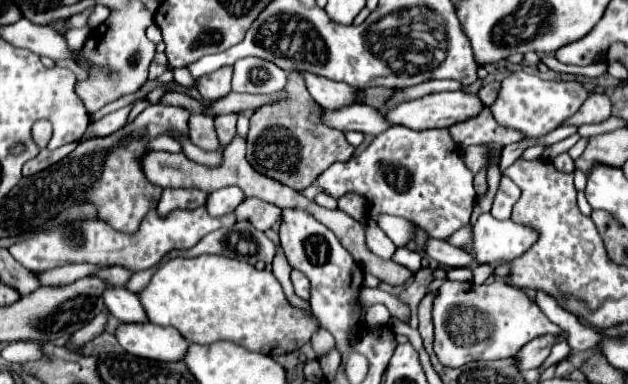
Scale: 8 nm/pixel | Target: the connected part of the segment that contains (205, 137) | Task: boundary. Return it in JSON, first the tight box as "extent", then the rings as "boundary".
{"extent":[188,114,220,152],"boundary":[[[192,114],[188,120],[190,126],[190,140],[194,146],[206,150],[206,152],[216,152],[220,150],[220,142],[216,138],[214,130],[214,120],[202,114]]]}

